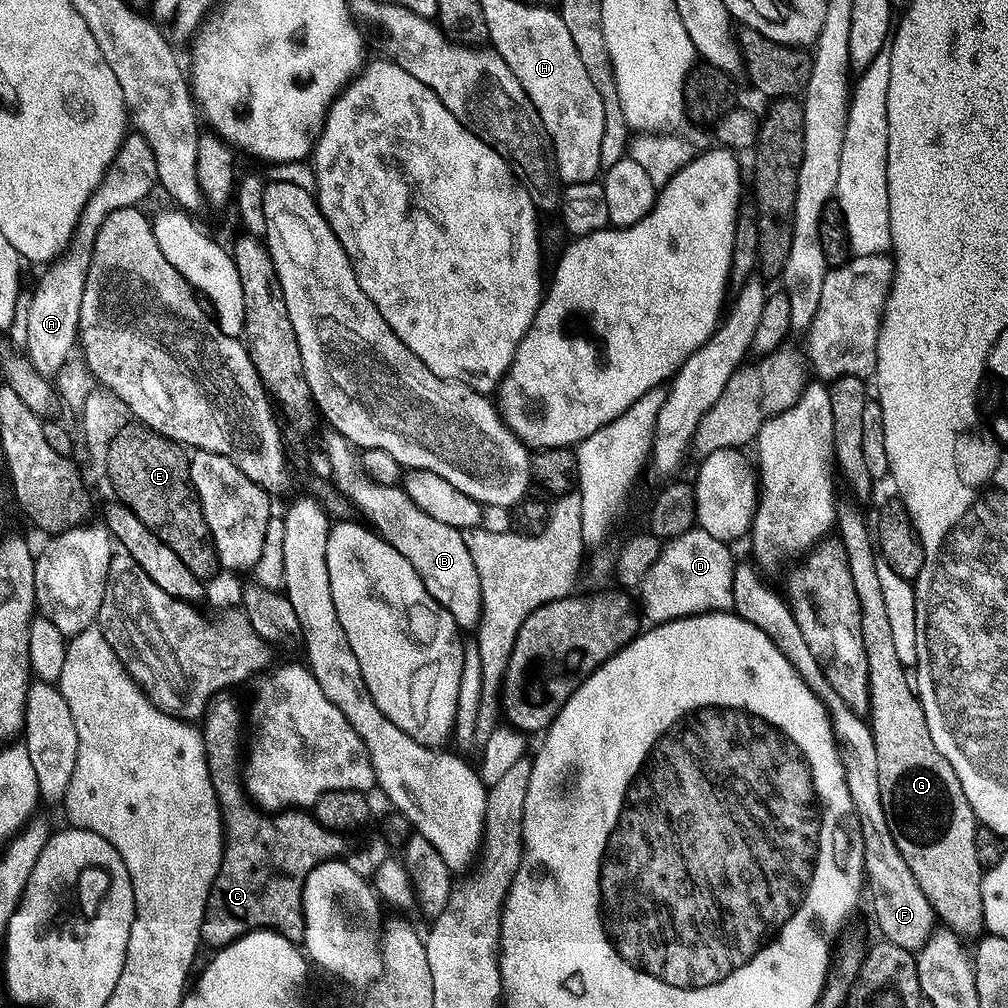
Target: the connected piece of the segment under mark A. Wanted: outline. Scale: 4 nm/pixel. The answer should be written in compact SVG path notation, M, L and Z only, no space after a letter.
M132 130L129 131L124 138L123 143L121 144L119 150L116 152L116 156L111 164L104 172L103 178L100 180L98 186L95 188L94 191L91 192L90 198L87 199L85 206L81 214L79 215L79 220L76 223L75 230L72 232L72 237L69 240L68 246L55 258L55 260L51 261L41 272L43 272L42 276L39 278L34 292L30 298L30 302L28 304L28 308L26 310L26 349L24 349L25 355L27 356L28 360L32 364L32 368L35 369L40 376L44 379L50 380L55 377L55 375L61 370L63 365L68 361L71 357L71 350L75 349L78 337L79 337L79 325L80 325L80 316L81 316L81 304L82 304L82 294L85 290L85 282L86 278L88 277L89 272L89 264L92 261L92 254L93 254L93 246L94 242L97 240L97 232L102 226L102 222L105 221L105 218L108 217L109 214L113 213L114 210L124 209L124 208L131 208L137 207L142 201L154 188L157 187L159 180L157 178L157 163L154 161L154 154L153 151L149 149L149 143L146 142L143 135L139 132Z

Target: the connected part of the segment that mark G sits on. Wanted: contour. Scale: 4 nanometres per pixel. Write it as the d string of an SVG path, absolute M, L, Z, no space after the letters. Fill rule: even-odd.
M837 503L834 532L846 550L850 578L854 578L854 590L860 603L862 642L868 663L867 715L870 717L872 737L878 754L878 794L882 794L886 826L890 826L890 834L894 834L894 846L898 846L902 858L906 858L906 866L910 866L914 882L918 882L922 894L930 902L935 919L954 935L972 942L985 931L986 913L983 906L982 867L980 868L980 856L976 853L978 821L970 802L966 802L966 794L962 794L962 782L958 782L958 774L954 774L954 766L950 766L950 762L946 762L946 758L938 754L934 738L930 738L930 726L926 726L928 716L922 710L920 697L909 673L908 676L904 673L907 672L906 665L899 660L898 653L894 650L894 639L887 617L889 609L883 598L886 585L880 581L881 565L878 563L874 532L869 521L868 524L864 521L864 512L860 509L863 507L859 503L851 503Z

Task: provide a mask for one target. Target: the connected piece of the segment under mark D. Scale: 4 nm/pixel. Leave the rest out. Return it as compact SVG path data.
M693 526L688 532L678 537L669 539L663 545L658 554L658 560L654 566L650 566L650 574L639 586L639 603L642 605L642 612L652 619L652 622L659 621L660 616L660 592L680 592L672 596L668 604L673 608L673 613L699 614L712 610L728 610L732 607L732 569L734 559L728 553L729 545L723 540L714 538L703 532L698 526Z

